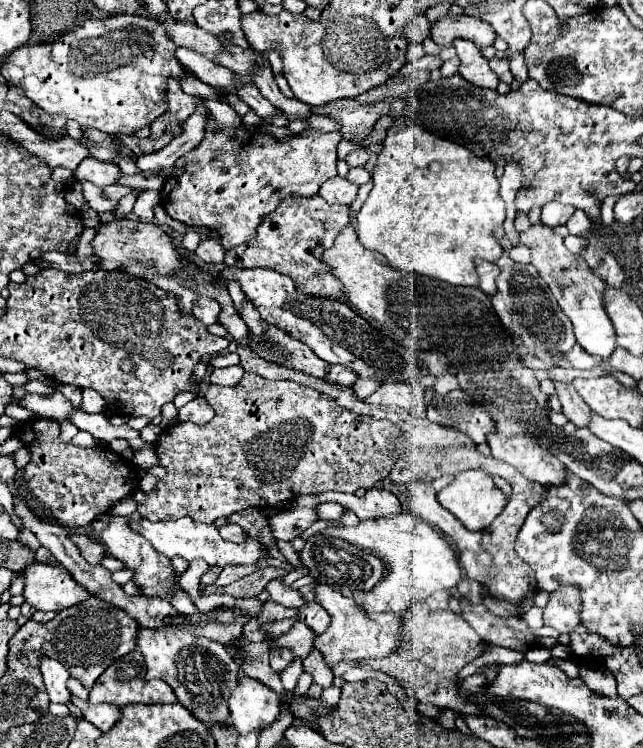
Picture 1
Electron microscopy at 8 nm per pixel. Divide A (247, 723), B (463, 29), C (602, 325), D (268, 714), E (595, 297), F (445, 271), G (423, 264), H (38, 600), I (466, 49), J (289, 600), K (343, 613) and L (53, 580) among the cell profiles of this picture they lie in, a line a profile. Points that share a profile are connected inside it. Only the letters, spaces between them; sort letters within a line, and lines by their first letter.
A D
B
C E
F G
H L
I
J
K

